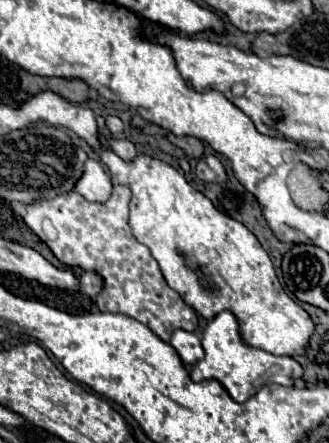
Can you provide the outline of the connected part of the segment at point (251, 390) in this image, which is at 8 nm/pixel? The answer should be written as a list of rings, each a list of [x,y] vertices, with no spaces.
[[[220,312],[214,320],[208,322],[208,326],[204,328],[202,334],[202,346],[206,356],[196,362],[196,366],[192,368],[190,376],[194,382],[202,382],[202,380],[218,380],[236,402],[244,402],[250,396],[254,396],[264,384],[276,382],[282,386],[294,386],[294,380],[300,378],[304,374],[302,366],[290,358],[290,356],[274,356],[266,350],[248,346],[242,336],[240,336],[240,324],[238,318],[232,312]]]

